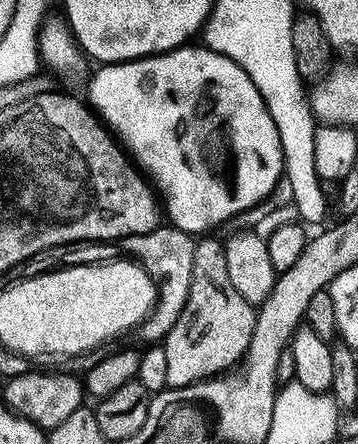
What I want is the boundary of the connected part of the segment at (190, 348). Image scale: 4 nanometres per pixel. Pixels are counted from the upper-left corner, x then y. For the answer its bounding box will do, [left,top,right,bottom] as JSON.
[164,238,256,389]

